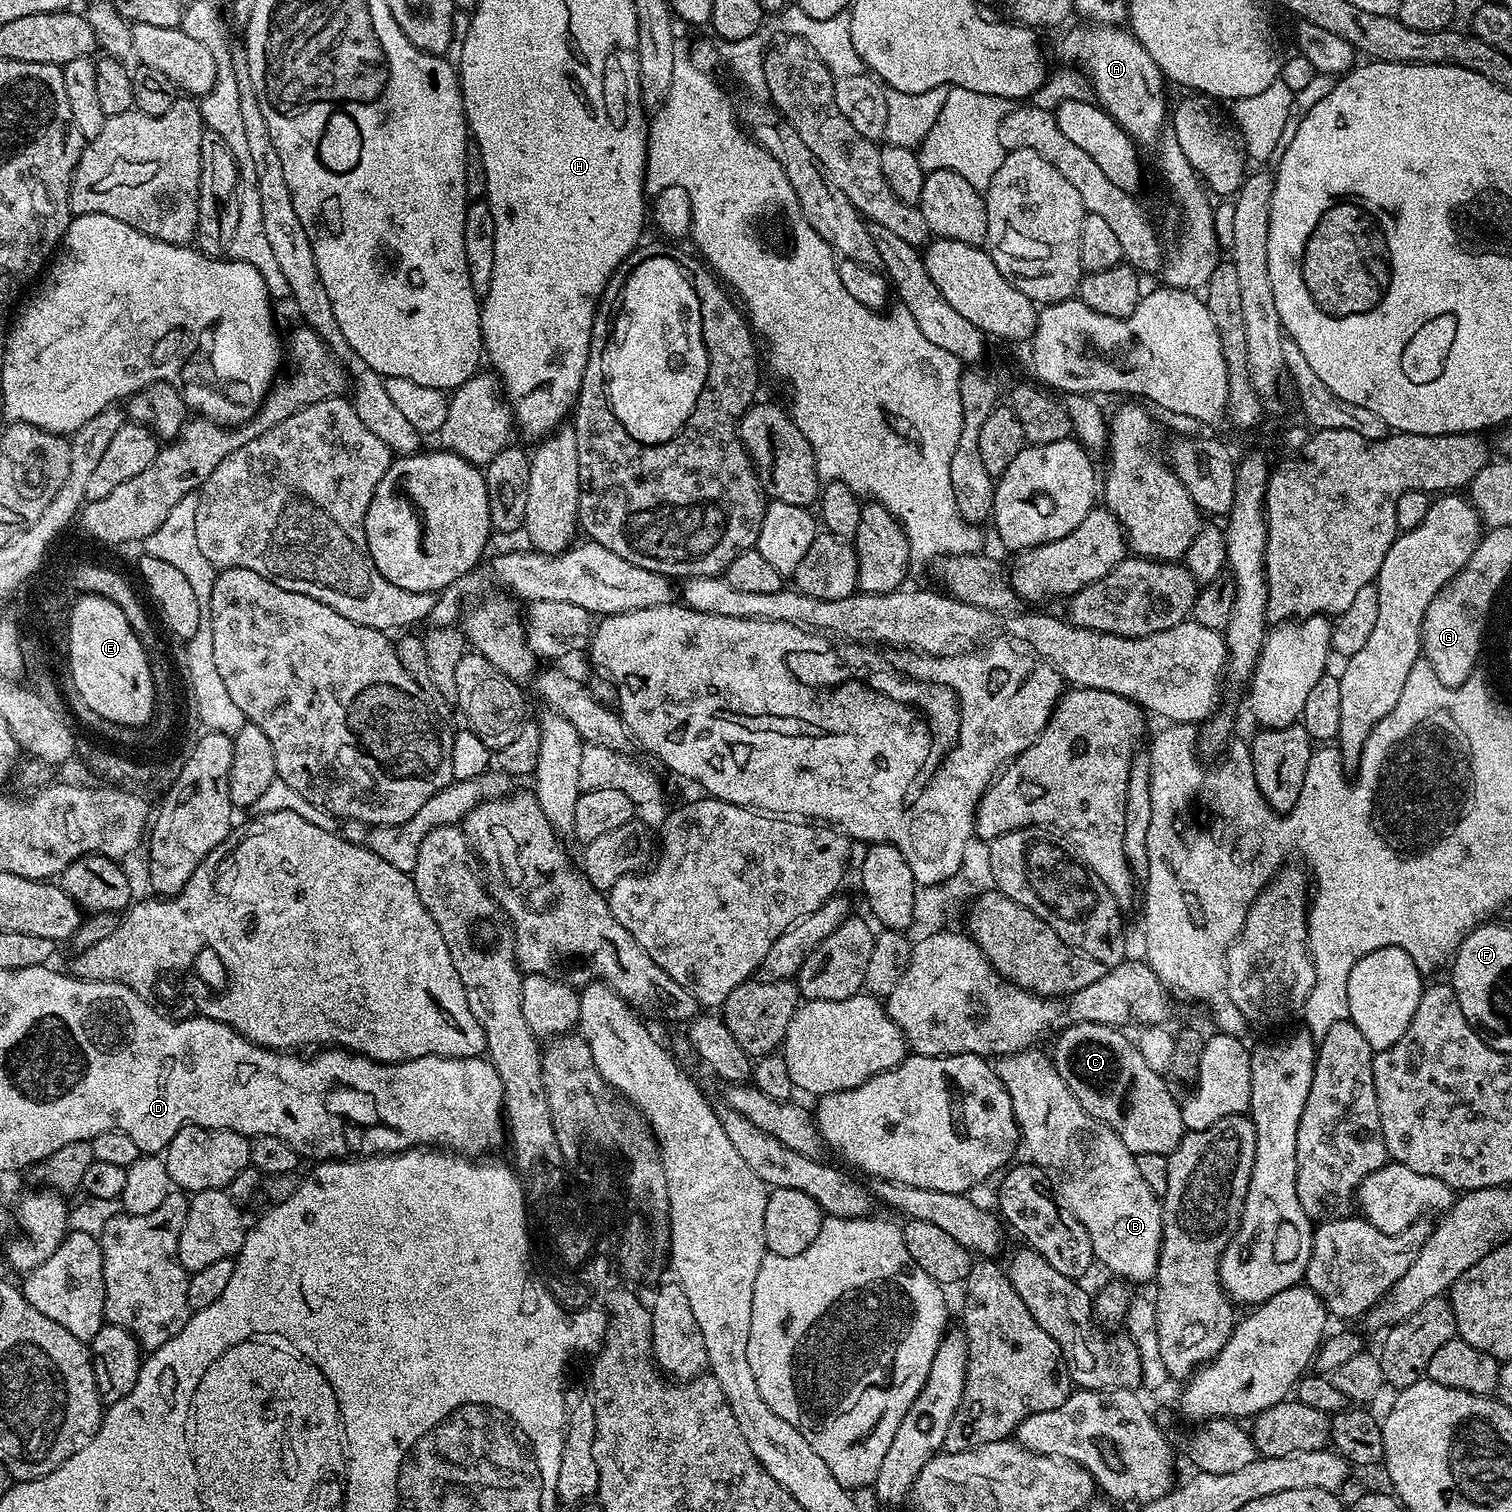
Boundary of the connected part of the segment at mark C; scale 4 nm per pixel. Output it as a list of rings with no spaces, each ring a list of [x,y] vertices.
[[[1071,1024],[1055,1037],[1056,1049],[1051,1049],[1050,1052],[1052,1065],[1056,1067],[1066,1086],[1070,1086],[1074,1098],[1082,1102],[1082,1110],[1086,1110],[1086,1114],[1090,1114],[1103,1127],[1114,1130],[1114,1134],[1118,1134],[1118,1138],[1126,1142],[1131,1152],[1167,1156],[1176,1149],[1186,1131],[1180,1113],[1181,1101],[1172,1097],[1172,1092],[1168,1089],[1169,1081],[1161,1073],[1150,1070],[1135,1043],[1131,1039],[1127,1040],[1120,1032],[1123,1031],[1119,1027],[1110,1024]]]

